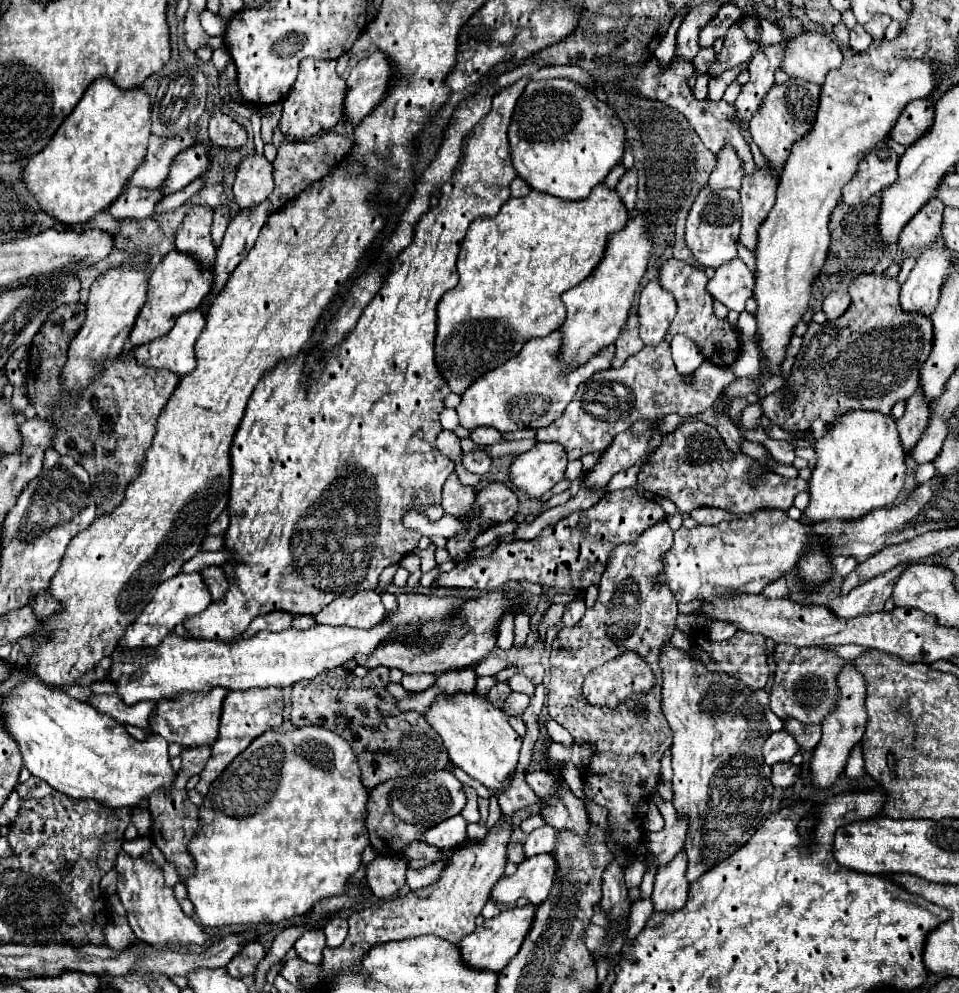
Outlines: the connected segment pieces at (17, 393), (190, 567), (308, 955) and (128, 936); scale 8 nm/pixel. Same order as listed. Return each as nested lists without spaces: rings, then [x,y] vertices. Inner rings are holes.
[[[23,386],[13,390],[13,398],[11,398],[11,402],[13,402],[13,408],[15,408],[17,412],[23,412],[23,410],[27,408],[29,398],[27,398],[27,392],[25,392],[25,388],[23,388]]]
[[[199,550],[199,552],[193,556],[193,560],[185,562],[183,572],[199,572],[201,568],[211,566],[211,564],[221,566],[221,564],[227,562],[227,560],[229,560],[229,554],[227,554],[225,550],[219,550],[219,552],[201,552],[201,550]]]
[[[313,930],[313,932],[305,932],[297,942],[295,942],[295,952],[301,960],[309,962],[309,964],[319,964],[323,958],[323,950],[325,950],[325,934],[323,930]]]
[[[113,916],[113,920],[105,926],[105,944],[115,952],[121,952],[133,940],[135,940],[135,934],[129,928],[125,916]]]

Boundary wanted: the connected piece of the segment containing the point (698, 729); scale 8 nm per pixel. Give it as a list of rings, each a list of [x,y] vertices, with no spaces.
[[[665,644],[661,650],[661,668],[663,714],[673,732],[673,806],[679,816],[689,822],[683,852],[689,860],[687,880],[695,882],[715,864],[737,852],[769,816],[773,794],[773,784],[769,780],[771,766],[767,766],[761,756],[761,744],[765,744],[773,732],[783,730],[783,720],[771,712],[769,692],[765,688],[753,690],[727,674],[709,672],[703,664],[691,660],[689,652],[671,644]]]

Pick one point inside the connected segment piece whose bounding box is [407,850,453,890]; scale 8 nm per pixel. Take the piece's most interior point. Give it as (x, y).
(417, 879)

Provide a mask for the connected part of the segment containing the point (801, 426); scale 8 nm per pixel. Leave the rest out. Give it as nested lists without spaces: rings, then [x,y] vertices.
[[[859,274],[849,284],[849,294],[853,298],[851,306],[837,320],[829,320],[827,324],[809,322],[807,332],[803,336],[801,350],[793,364],[791,376],[787,380],[789,392],[797,394],[797,402],[803,404],[803,418],[797,422],[797,430],[809,430],[811,422],[821,418],[827,424],[833,424],[845,412],[853,410],[873,410],[881,414],[889,414],[893,404],[899,400],[907,400],[919,386],[919,368],[923,360],[931,352],[933,330],[931,320],[923,314],[903,312],[899,304],[899,282],[889,280],[885,276],[875,274]]]

